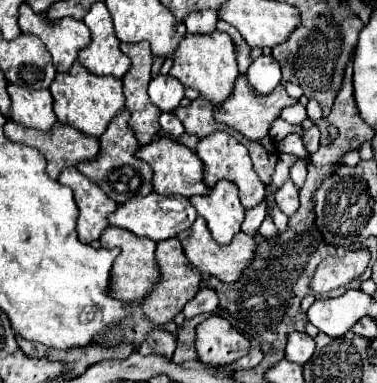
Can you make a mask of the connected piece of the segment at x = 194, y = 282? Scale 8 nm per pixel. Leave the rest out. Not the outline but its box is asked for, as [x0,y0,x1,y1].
[141,239,201,325]

